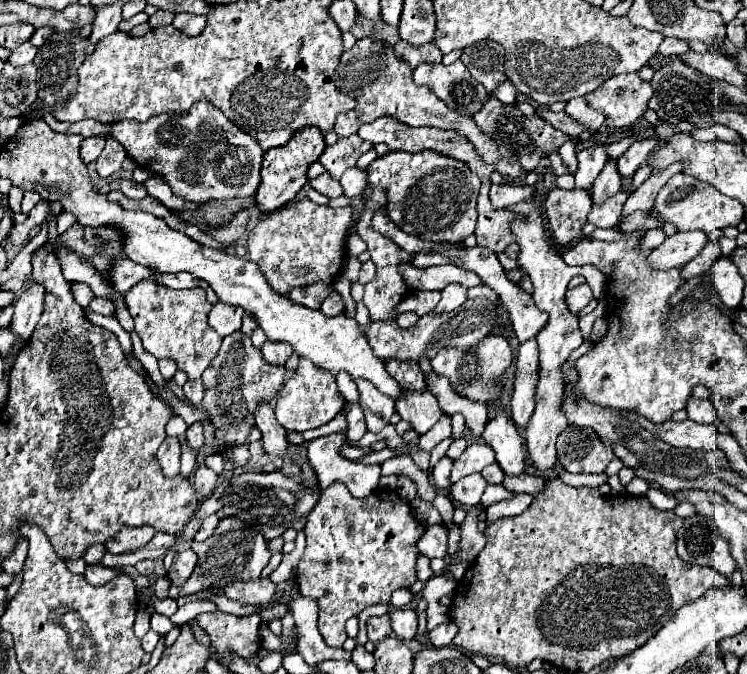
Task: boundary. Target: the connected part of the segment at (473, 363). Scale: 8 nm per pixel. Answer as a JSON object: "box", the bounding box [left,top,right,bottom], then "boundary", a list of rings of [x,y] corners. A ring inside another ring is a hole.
{"box":[432,334,512,404],"boundary":[[[488,334],[468,350],[460,348],[444,348],[432,358],[432,368],[436,374],[448,378],[454,392],[466,396],[468,400],[480,404],[496,404],[502,394],[502,378],[512,364],[512,348],[504,336]]]}

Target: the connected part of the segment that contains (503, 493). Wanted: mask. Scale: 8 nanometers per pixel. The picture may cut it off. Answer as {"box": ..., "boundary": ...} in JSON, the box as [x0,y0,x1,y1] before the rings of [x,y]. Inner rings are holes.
{"box":[482,486,514,508],"boundary":[[[488,486],[486,492],[482,494],[482,506],[488,508],[490,504],[496,504],[498,500],[510,500],[514,498],[514,492],[506,490],[504,486]]]}

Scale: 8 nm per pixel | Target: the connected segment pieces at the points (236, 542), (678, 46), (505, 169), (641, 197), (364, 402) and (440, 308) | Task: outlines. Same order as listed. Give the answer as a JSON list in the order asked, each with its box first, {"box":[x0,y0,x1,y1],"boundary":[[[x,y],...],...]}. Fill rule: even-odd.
[{"box":[176,516,272,598],"boundary":[[[234,516],[222,518],[216,526],[216,532],[208,540],[192,542],[192,550],[198,554],[198,562],[196,562],[192,576],[182,586],[176,586],[178,598],[180,596],[192,596],[198,592],[208,592],[208,590],[210,592],[214,590],[220,594],[222,588],[226,588],[228,584],[256,580],[256,578],[260,578],[262,568],[268,564],[268,560],[272,556],[264,536],[256,528],[240,522]]]},{"box":[660,38,690,56],"boundary":[[[666,38],[662,44],[660,44],[660,54],[662,56],[672,56],[672,54],[686,54],[690,50],[688,42],[684,40],[678,40],[678,38]]]},{"box":[334,38,522,178],"boundary":[[[362,38],[356,42],[356,46],[348,52],[342,54],[340,64],[336,68],[334,74],[334,84],[340,92],[352,96],[356,100],[356,108],[350,114],[350,118],[338,118],[334,132],[338,134],[338,138],[346,138],[358,132],[358,128],[366,122],[376,120],[378,116],[394,116],[400,122],[406,122],[408,126],[436,126],[436,128],[454,128],[458,132],[462,132],[478,150],[478,154],[488,160],[488,164],[496,164],[496,170],[506,176],[506,178],[514,178],[522,172],[520,164],[516,162],[516,156],[504,146],[494,144],[492,138],[484,136],[480,132],[480,128],[476,128],[474,120],[470,116],[462,116],[458,112],[452,112],[438,96],[434,96],[430,92],[430,88],[422,88],[416,86],[412,82],[412,70],[406,62],[398,60],[394,56],[392,48],[386,48],[380,40],[374,38]]]},{"box":[618,164,682,228],"boundary":[[[672,164],[672,166],[666,168],[664,172],[650,176],[638,190],[630,192],[630,196],[628,196],[626,204],[624,204],[624,212],[622,212],[620,220],[618,220],[618,228],[620,228],[622,220],[624,220],[626,216],[634,214],[636,210],[650,212],[650,210],[654,208],[654,198],[656,198],[656,194],[658,194],[658,192],[664,188],[664,184],[666,184],[674,174],[678,174],[680,170],[682,170],[682,164]]]},{"box":[356,380,394,432],"boundary":[[[356,380],[356,384],[360,392],[360,408],[364,410],[368,430],[370,432],[382,430],[394,412],[394,400],[376,390],[368,380]]]},{"box":[432,284,466,314],"boundary":[[[448,284],[442,290],[442,298],[436,304],[436,308],[432,310],[434,314],[444,314],[444,312],[454,312],[458,306],[462,306],[466,302],[466,290],[462,284]]]}]

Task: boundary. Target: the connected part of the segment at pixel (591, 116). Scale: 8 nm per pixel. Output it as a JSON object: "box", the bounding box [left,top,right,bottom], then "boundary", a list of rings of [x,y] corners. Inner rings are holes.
{"box":[566,98,604,132],"boundary":[[[572,98],[566,102],[566,114],[582,124],[588,132],[598,132],[604,124],[604,114],[592,110],[588,104],[584,104],[584,98]]]}

